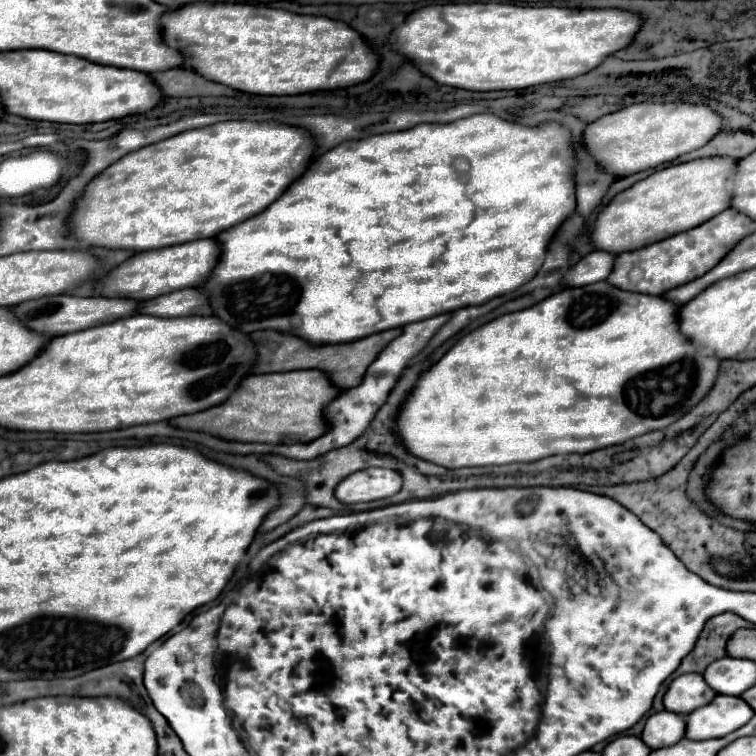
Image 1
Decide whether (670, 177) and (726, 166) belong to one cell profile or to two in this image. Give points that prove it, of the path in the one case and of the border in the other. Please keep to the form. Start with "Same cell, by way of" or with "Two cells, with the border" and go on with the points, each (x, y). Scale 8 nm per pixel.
Same cell, by way of (697, 167)

